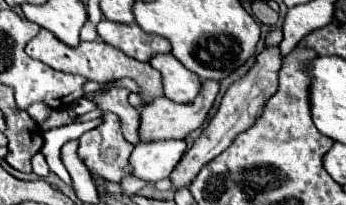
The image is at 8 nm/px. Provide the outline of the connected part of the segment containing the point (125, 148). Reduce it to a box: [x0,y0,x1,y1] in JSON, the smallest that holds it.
[78,112,134,184]

